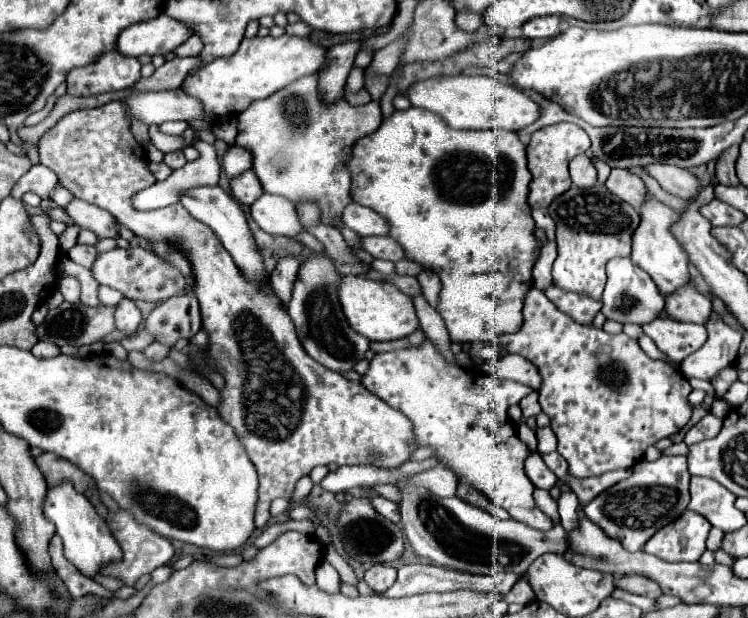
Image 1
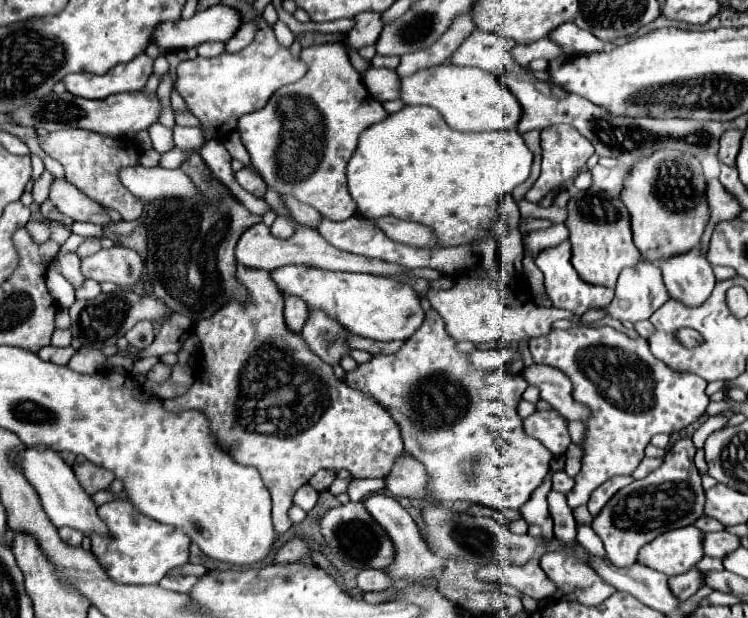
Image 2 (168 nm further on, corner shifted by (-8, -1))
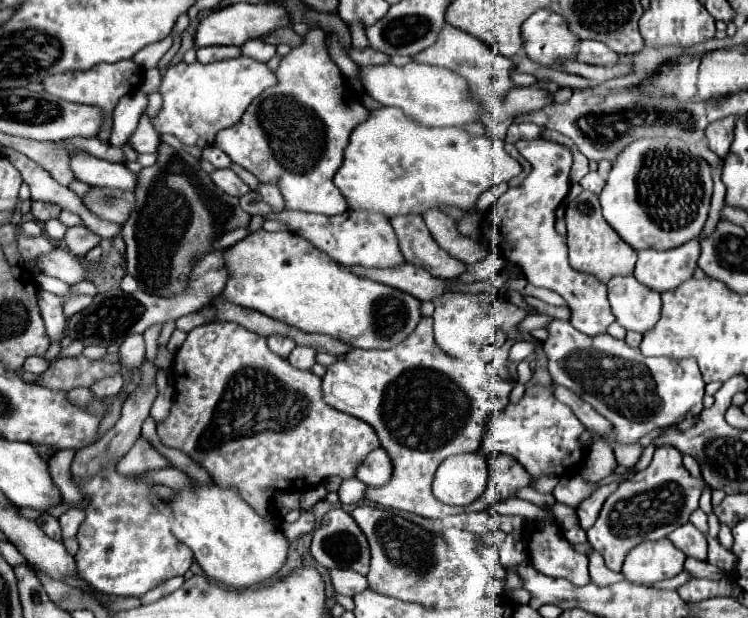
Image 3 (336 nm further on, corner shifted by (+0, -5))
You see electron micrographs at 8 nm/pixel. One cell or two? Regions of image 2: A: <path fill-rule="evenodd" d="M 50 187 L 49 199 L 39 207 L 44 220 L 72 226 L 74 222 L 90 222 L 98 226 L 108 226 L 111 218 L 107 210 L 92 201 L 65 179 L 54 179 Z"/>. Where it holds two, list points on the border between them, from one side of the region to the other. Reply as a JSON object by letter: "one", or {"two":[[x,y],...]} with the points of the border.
{"A":{"two":[[48,200],[62,212],[75,221]]}}

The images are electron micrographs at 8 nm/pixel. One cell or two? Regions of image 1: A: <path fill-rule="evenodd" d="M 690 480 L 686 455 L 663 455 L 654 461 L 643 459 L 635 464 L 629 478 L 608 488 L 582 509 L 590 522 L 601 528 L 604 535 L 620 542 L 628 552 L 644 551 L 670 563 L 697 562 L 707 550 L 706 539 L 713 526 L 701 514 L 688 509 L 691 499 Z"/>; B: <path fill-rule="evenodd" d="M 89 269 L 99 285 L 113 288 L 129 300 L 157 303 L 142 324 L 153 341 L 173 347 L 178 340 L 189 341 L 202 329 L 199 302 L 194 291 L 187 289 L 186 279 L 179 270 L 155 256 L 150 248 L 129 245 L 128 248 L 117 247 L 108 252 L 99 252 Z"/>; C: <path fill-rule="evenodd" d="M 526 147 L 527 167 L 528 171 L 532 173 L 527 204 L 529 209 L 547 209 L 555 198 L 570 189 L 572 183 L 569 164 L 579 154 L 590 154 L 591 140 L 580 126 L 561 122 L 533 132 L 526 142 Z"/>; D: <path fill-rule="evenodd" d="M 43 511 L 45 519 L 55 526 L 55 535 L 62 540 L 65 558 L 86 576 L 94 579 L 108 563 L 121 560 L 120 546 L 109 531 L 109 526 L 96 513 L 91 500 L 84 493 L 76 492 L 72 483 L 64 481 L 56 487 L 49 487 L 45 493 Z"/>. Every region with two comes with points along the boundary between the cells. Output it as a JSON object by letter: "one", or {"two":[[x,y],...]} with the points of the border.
{"A":{"two":[[687,509],[669,523],[660,527],[643,544],[643,550]]},"B":{"two":[[188,290],[172,296],[157,303]]},"C":"one","D":"one"}

